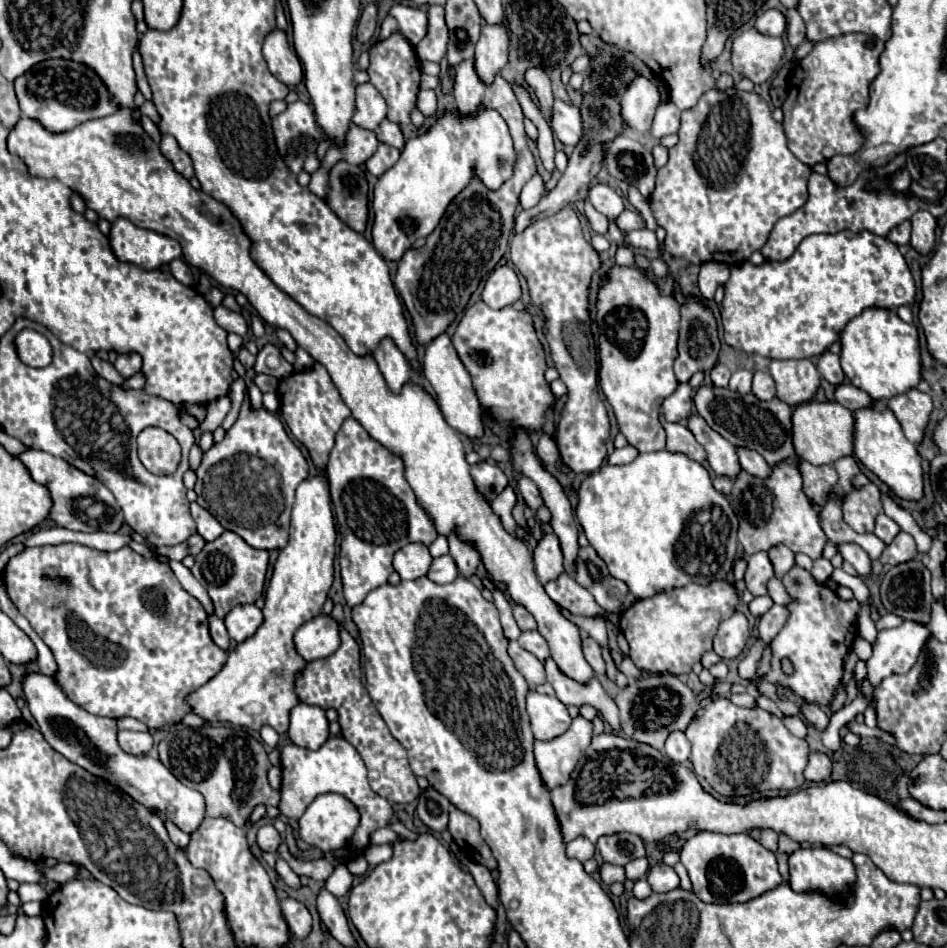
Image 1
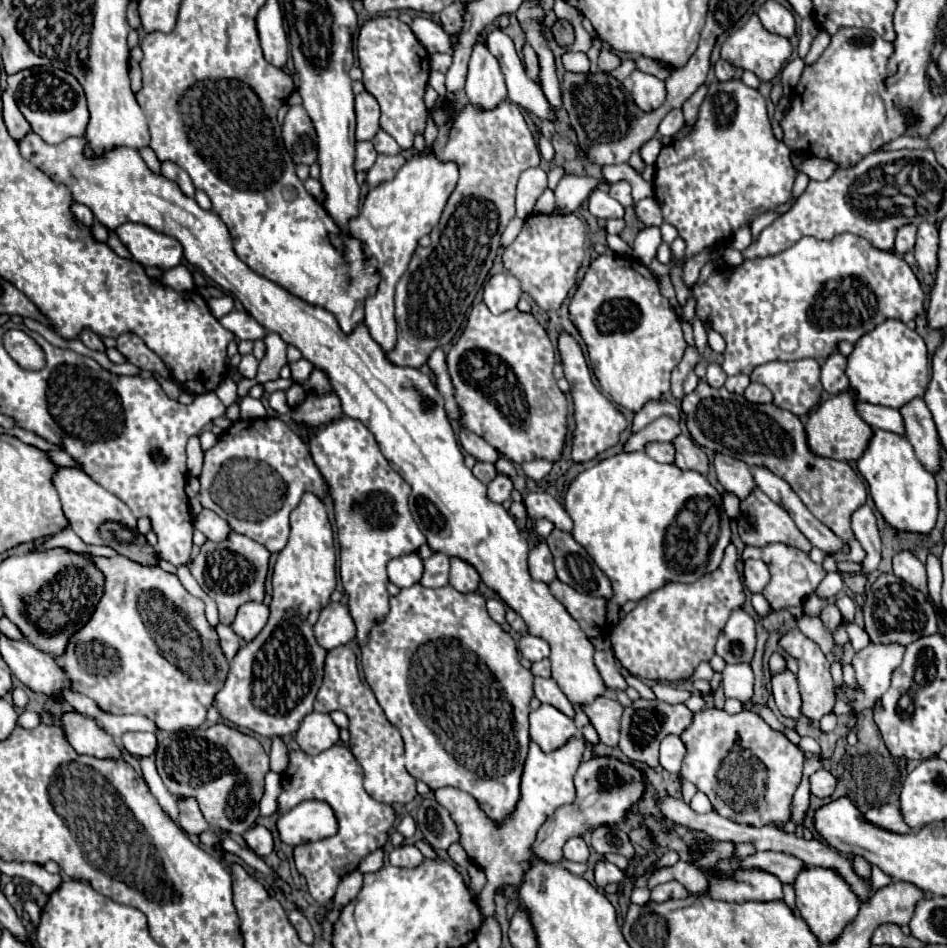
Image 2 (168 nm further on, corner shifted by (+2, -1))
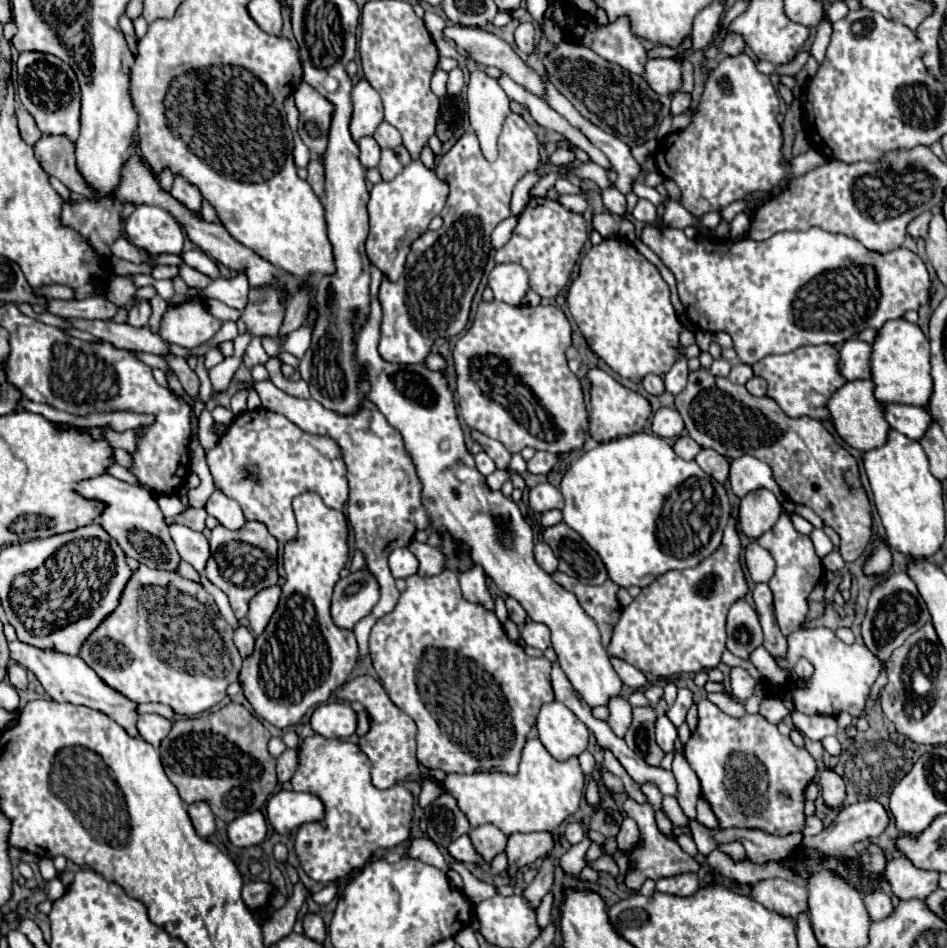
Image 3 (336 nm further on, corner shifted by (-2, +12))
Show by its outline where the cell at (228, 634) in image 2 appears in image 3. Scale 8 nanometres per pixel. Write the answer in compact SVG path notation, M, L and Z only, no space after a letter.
M240 624L238 628L234 628L234 644L236 644L236 648L238 648L242 658L252 652L252 648L254 648L254 636L250 634L250 630L246 626Z

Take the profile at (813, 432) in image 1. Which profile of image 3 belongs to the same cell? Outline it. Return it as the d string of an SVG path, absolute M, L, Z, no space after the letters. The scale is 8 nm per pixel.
M852 380L846 382L842 388L838 388L832 398L828 400L828 410L830 410L830 418L834 424L836 434L852 448L856 450L872 450L878 448L886 442L888 436L888 422L884 420L882 414L882 406L880 402L874 398L874 382L872 380Z

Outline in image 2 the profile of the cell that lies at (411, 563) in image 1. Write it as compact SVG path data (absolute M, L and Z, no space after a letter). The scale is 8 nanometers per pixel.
M416 553L396 557L388 563L388 579L400 589L418 583L420 577L422 577L422 559Z

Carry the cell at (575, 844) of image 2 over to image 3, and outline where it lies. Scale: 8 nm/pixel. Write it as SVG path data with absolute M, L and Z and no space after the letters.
M568 824L568 828L566 828L566 840L570 844L578 844L578 842L582 842L582 838L584 838L582 826L580 824Z

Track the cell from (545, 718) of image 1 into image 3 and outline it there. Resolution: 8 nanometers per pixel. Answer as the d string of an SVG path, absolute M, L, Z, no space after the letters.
M556 700L540 708L536 726L544 748L556 760L566 760L586 750L588 728Z

